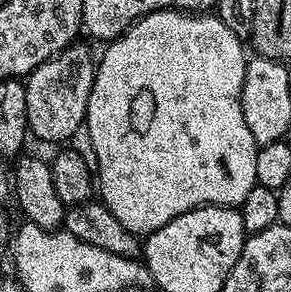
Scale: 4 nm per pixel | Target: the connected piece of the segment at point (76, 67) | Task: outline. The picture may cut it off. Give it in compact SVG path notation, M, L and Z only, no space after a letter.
M78 40L49 58L29 73L24 79L27 88L27 120L29 133L41 142L65 142L85 124L87 100L91 96L93 78L97 75L95 54Z

